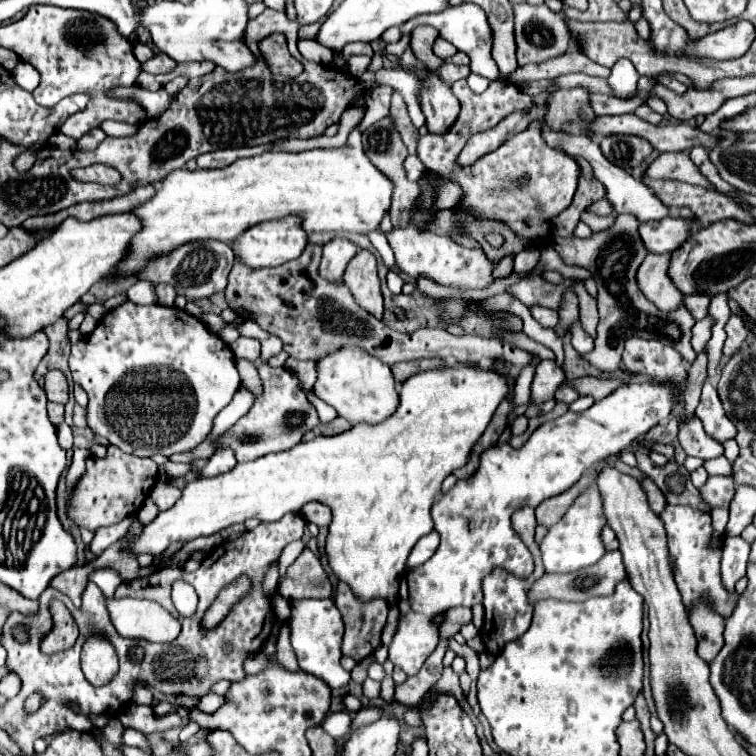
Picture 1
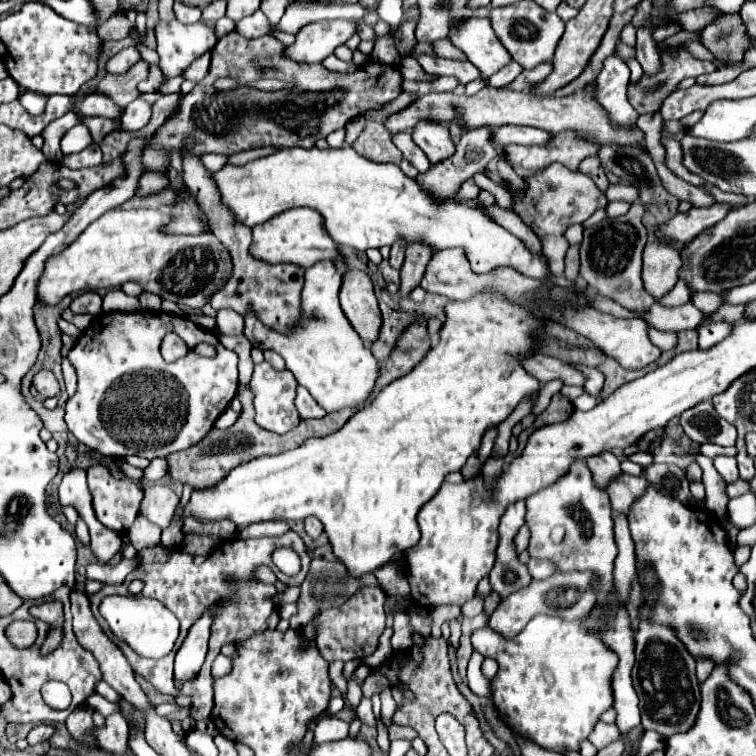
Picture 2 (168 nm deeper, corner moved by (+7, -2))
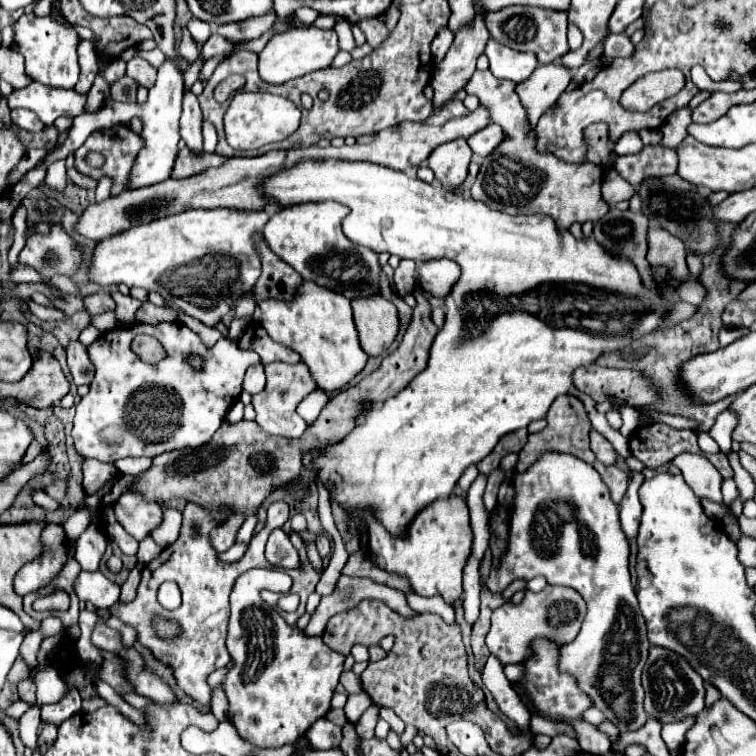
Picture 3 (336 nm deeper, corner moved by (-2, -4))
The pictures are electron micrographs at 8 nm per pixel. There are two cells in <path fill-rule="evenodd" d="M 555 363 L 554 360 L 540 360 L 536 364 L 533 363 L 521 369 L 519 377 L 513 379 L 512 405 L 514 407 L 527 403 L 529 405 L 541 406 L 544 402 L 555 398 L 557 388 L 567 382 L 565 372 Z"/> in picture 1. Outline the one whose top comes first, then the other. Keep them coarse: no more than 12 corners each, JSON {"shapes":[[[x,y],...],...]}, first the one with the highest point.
{"shapes":[[[554,360],[536,362],[529,405],[541,406],[555,398],[566,383]],[[536,364],[521,369],[513,379],[512,405],[527,404]]]}

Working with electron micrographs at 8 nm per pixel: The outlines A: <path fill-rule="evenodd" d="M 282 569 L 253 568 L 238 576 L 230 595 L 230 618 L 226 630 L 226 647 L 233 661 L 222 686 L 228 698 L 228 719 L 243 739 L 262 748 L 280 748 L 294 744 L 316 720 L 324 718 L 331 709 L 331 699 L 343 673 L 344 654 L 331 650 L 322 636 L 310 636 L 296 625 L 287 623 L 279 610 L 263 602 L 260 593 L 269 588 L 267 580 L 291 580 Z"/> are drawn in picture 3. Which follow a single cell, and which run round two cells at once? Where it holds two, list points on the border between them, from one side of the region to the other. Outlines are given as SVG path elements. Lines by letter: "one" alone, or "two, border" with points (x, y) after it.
A: one

